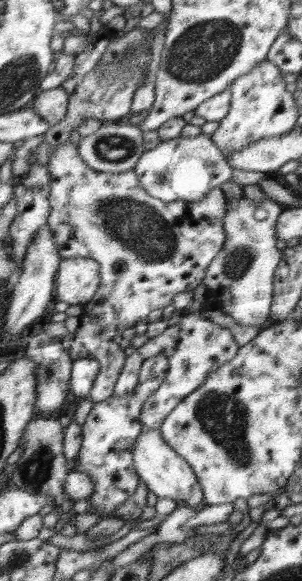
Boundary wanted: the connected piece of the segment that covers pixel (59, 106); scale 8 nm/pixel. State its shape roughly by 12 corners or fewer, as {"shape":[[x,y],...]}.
{"shape":[[43,90],[34,109],[52,126],[68,116],[72,94]]}

